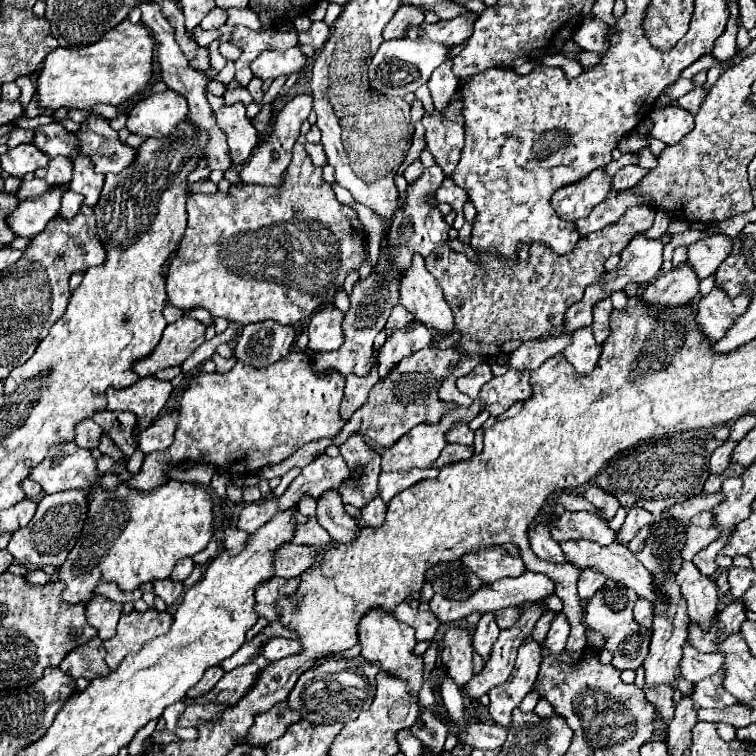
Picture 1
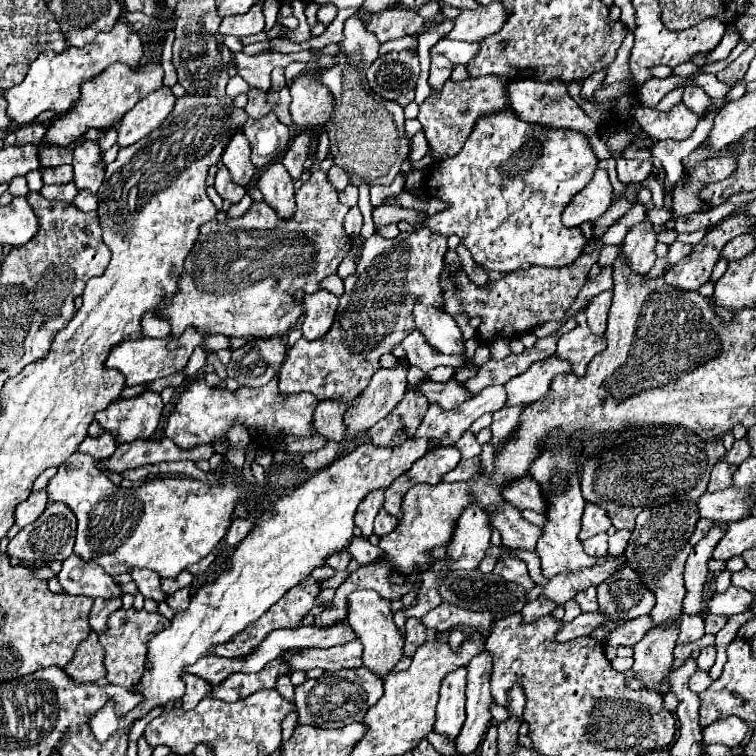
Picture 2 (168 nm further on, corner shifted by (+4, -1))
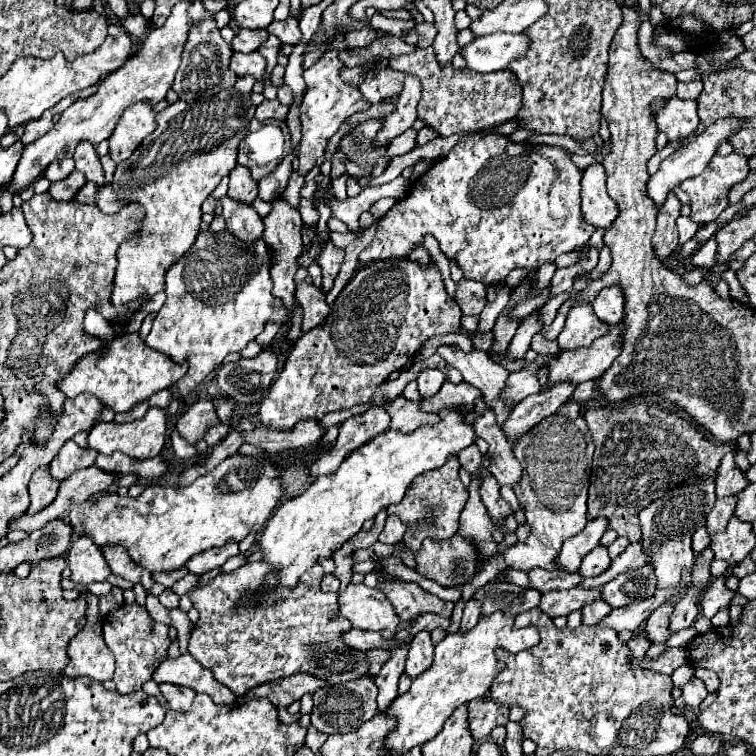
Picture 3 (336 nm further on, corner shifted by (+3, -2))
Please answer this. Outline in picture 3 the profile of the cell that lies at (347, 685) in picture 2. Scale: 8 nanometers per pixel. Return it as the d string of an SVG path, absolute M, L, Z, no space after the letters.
M361 677L357 681L333 685L319 689L317 695L313 695L315 709L311 713L311 725L327 735L339 735L339 733L349 733L357 731L361 723L367 723L375 713L377 713L377 687L373 683L373 677Z

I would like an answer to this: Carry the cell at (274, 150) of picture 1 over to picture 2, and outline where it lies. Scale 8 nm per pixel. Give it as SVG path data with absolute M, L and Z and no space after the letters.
M272 162L272 166L258 176L256 186L264 194L268 206L272 206L280 218L290 218L294 214L294 186L282 162Z

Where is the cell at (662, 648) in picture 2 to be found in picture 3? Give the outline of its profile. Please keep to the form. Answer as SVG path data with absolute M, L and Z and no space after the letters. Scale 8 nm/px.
M667 601L663 603L661 607L657 607L649 619L647 619L647 635L653 643L665 643L669 637L671 637L671 631L669 631L669 617L673 613L673 601Z

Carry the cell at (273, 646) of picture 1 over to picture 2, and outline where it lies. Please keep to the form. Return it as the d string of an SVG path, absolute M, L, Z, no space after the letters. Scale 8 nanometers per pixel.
M352 640L344 646L304 648L298 652L284 652L280 660L288 662L288 666L292 666L292 672L312 668L322 668L328 672L336 672L340 668L358 668L362 666L362 644L358 640Z

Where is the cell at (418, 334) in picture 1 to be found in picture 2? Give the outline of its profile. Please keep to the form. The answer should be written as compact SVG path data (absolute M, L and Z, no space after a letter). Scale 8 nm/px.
M398 358L394 368L380 368L370 384L364 388L362 396L356 398L352 408L344 414L344 424L348 426L348 438L354 438L368 428L372 428L380 418L384 418L404 396L408 360Z

